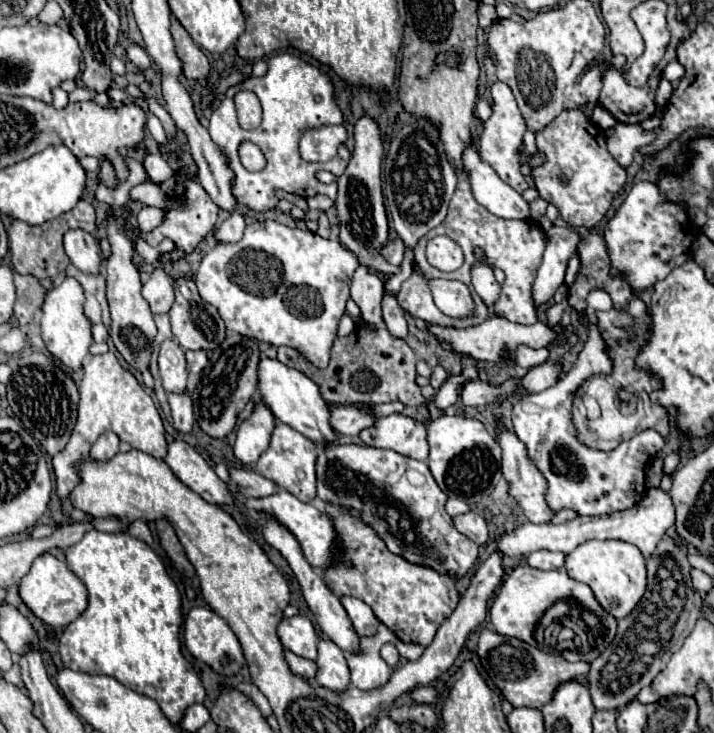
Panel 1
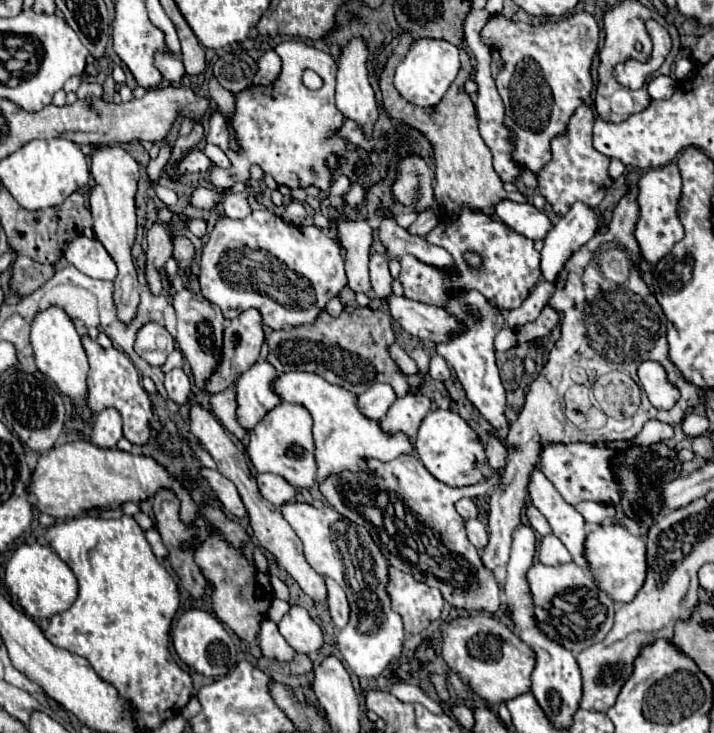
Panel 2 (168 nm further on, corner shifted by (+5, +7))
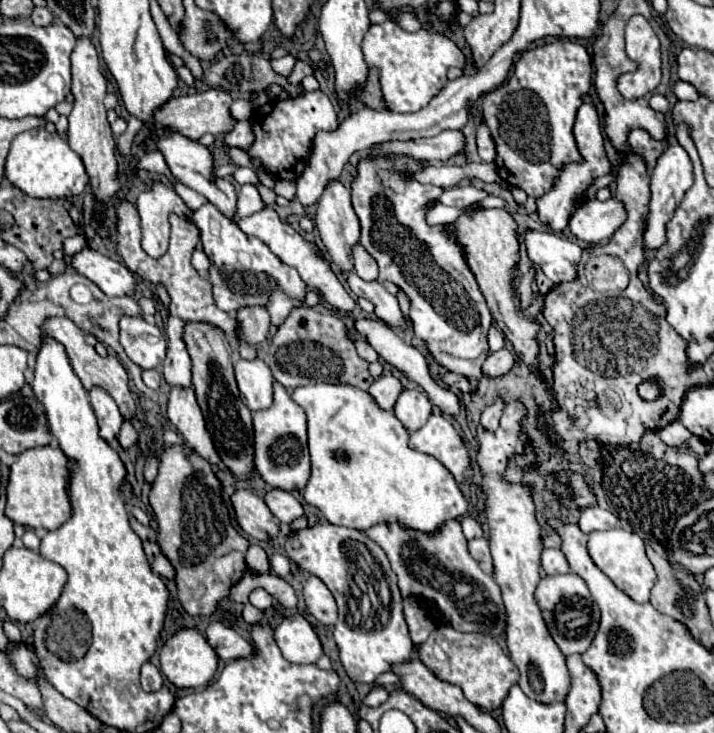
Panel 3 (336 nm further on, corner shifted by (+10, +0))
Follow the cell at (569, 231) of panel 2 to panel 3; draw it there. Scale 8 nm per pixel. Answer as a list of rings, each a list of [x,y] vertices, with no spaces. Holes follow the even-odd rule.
[[[593,198],[583,202],[569,218],[569,230],[575,238],[587,244],[599,244],[611,238],[613,232],[625,222],[625,208],[615,198],[605,202]]]

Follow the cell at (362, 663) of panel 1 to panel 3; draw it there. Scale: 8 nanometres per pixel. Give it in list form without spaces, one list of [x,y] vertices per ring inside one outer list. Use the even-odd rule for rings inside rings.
[[[319,522],[287,538],[285,550],[301,570],[321,578],[335,596],[339,620],[333,626],[333,638],[339,648],[339,660],[353,682],[373,684],[379,674],[409,658],[413,644],[403,618],[403,596],[385,552],[371,538],[353,528]]]

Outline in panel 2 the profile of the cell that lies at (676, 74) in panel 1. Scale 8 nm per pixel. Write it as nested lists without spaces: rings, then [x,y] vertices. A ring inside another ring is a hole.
[[[688,58],[679,59],[675,63],[676,78],[678,80],[689,78],[694,64]]]

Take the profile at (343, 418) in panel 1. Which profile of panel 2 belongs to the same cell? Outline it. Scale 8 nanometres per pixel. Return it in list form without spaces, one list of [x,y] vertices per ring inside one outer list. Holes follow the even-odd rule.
[[[376,383],[358,397],[360,411],[370,419],[382,419],[394,401],[396,393],[388,383]]]

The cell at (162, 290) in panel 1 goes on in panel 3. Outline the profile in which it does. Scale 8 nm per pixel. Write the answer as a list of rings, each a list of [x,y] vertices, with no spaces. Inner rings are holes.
[[[155,182],[151,190],[145,190],[139,194],[137,210],[139,210],[139,218],[141,218],[141,230],[143,230],[143,250],[151,258],[161,258],[169,248],[169,214],[175,213],[186,219],[191,219],[193,214],[185,206],[185,202],[177,196],[177,192],[171,186],[165,186],[161,182]]]

